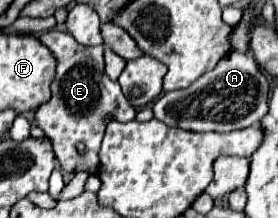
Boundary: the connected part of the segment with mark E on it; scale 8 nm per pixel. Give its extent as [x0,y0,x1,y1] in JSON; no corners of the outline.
[35,30,137,174]

